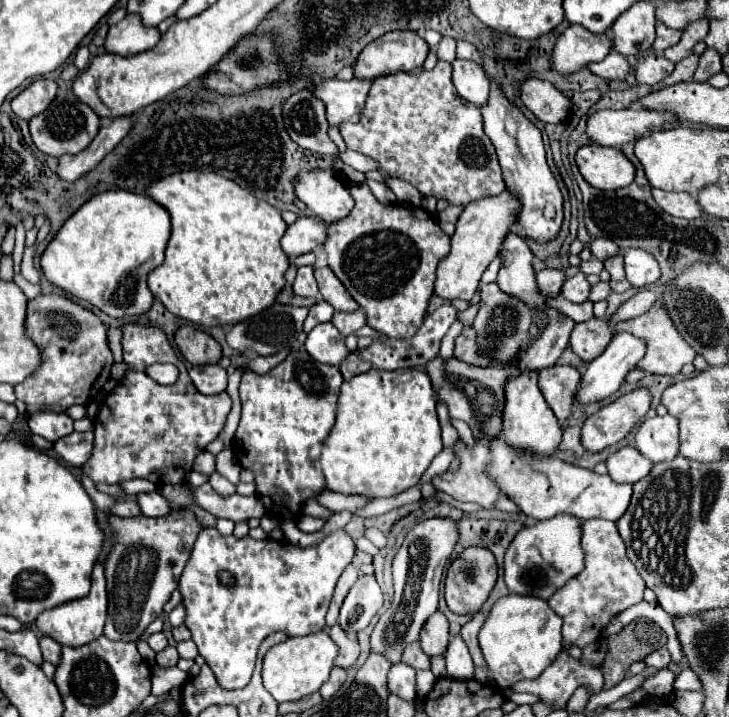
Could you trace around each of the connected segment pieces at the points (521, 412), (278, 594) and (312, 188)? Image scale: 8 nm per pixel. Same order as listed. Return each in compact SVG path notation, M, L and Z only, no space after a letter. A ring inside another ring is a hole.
M525 372L517 378L511 378L505 386L507 404L503 410L503 438L509 446L521 452L529 452L533 456L551 456L561 444L561 424L555 414L549 410L539 386L537 386L537 372Z
M215 528L203 530L179 578L179 592L187 608L185 626L191 630L191 638L197 644L199 654L205 658L205 664L213 670L219 686L223 686L225 690L235 690L249 684L257 660L257 650L269 634L285 632L287 636L305 636L323 630L333 588L345 566L351 564L353 556L355 544L345 534L345 530L337 530L321 544L309 548L281 544L275 540L259 542L249 536L237 540L235 536L217 536ZM219 572L229 572L235 578L235 584L221 584Z
M305 170L305 174L297 176L293 188L295 196L325 222L345 218L355 204L347 184L333 170Z

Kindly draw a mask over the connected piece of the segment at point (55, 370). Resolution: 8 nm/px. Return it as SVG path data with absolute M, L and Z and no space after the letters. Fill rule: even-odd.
M41 294L29 300L25 328L41 350L39 370L15 386L15 396L25 402L29 414L41 410L65 412L75 404L85 406L91 400L93 384L103 378L109 380L113 354L107 342L107 326L91 310L59 294Z

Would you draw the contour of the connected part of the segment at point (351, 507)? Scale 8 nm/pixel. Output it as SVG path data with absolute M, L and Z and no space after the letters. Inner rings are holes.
M323 490L317 498L317 502L333 512L343 512L343 510L349 510L351 514L355 514L357 510L365 508L365 504L369 502L371 498L365 498L361 494L341 494L341 492L331 492L331 490Z

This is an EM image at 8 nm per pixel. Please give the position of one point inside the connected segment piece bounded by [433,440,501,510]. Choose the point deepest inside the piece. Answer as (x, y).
(470, 482)

